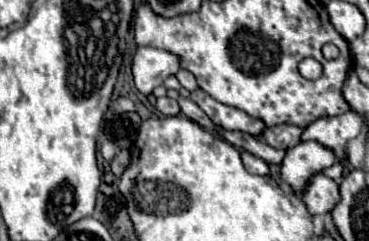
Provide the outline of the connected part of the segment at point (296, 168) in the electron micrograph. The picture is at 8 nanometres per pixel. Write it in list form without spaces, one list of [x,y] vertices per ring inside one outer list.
[[[300,141],[294,149],[286,151],[286,157],[280,165],[282,179],[300,193],[310,175],[330,167],[336,163],[334,153],[326,149],[326,145],[318,145],[318,141]]]

